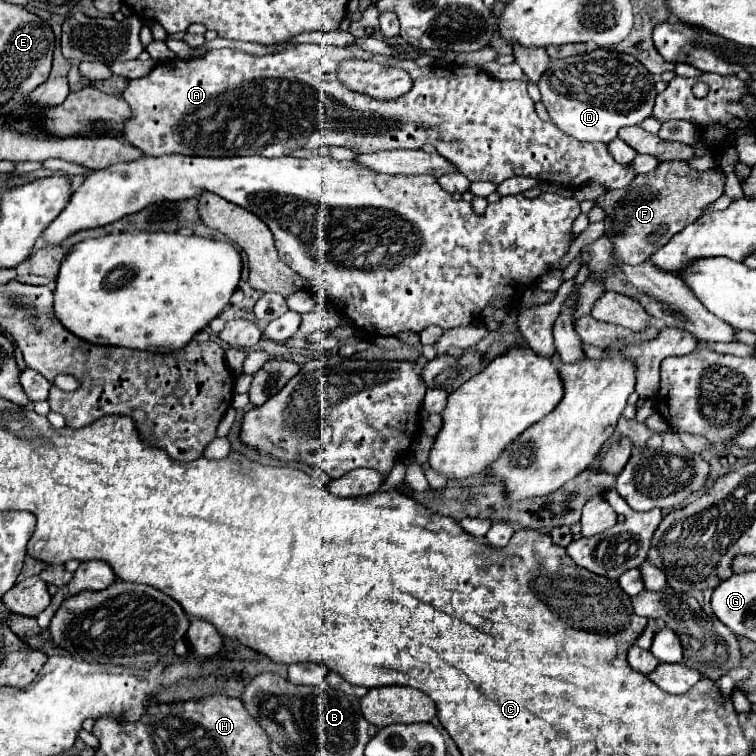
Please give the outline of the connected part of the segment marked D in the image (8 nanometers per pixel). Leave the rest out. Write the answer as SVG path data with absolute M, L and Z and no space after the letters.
M604 54L604 58L600 58L600 60L594 60L594 58L554 60L550 64L550 68L542 74L538 88L542 94L542 104L546 106L546 110L550 114L550 120L564 134L568 134L580 142L604 142L604 144L612 142L622 126L642 124L648 116L652 116L654 100L658 96L652 74L646 72L646 68L642 68L642 64L638 64L638 60L634 60L634 56L626 56L626 54L612 54L612 56Z

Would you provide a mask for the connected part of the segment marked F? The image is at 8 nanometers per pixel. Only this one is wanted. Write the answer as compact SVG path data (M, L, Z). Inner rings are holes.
M662 162L650 174L638 174L636 180L622 190L608 190L596 200L606 212L606 236L614 244L616 256L626 264L640 264L662 248L674 234L698 220L704 210L724 194L726 176L720 168L698 172L688 162Z

